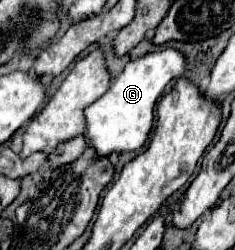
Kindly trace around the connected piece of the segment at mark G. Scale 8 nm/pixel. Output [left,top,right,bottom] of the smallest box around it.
[84,49,186,157]

